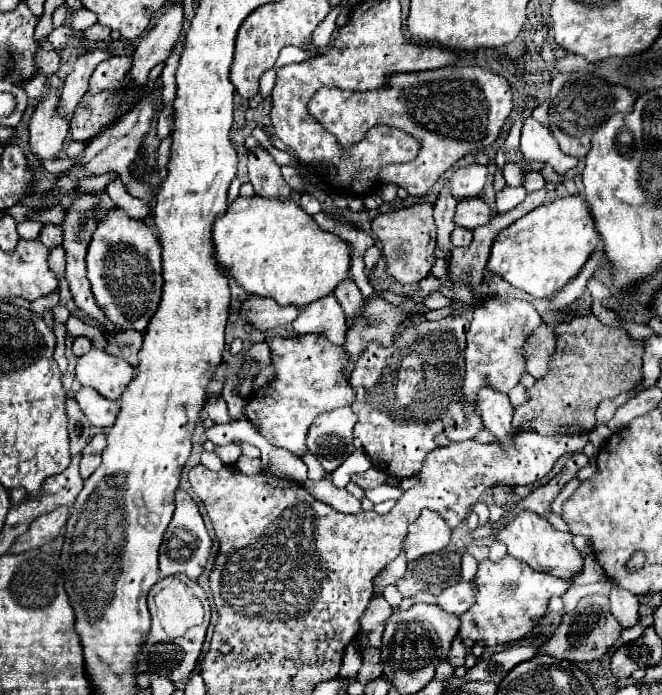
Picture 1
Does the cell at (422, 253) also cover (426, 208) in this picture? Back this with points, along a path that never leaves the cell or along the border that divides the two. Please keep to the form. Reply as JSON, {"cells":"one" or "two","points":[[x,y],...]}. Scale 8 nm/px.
{"cells":"one","points":[[415,221]]}

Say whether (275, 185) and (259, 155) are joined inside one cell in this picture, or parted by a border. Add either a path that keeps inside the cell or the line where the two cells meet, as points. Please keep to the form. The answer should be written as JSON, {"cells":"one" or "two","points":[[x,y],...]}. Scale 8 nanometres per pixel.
{"cells":"one","points":[[264,160]]}

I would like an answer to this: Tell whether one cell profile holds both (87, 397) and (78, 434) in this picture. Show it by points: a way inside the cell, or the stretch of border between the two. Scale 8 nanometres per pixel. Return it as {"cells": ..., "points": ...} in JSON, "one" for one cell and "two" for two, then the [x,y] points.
{"cells":"two","points":[[73,394],[75,400],[77,400],[78,405],[80,406],[80,409],[83,411],[83,414],[85,414],[87,420],[89,420],[94,429]]}

